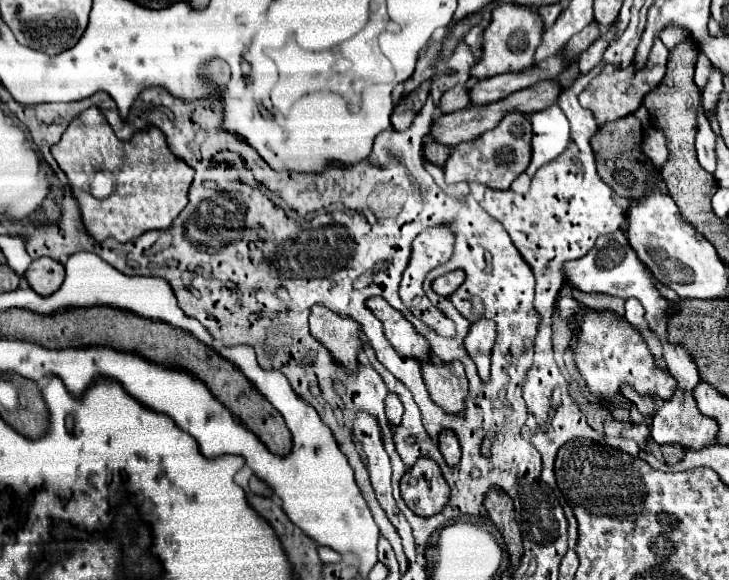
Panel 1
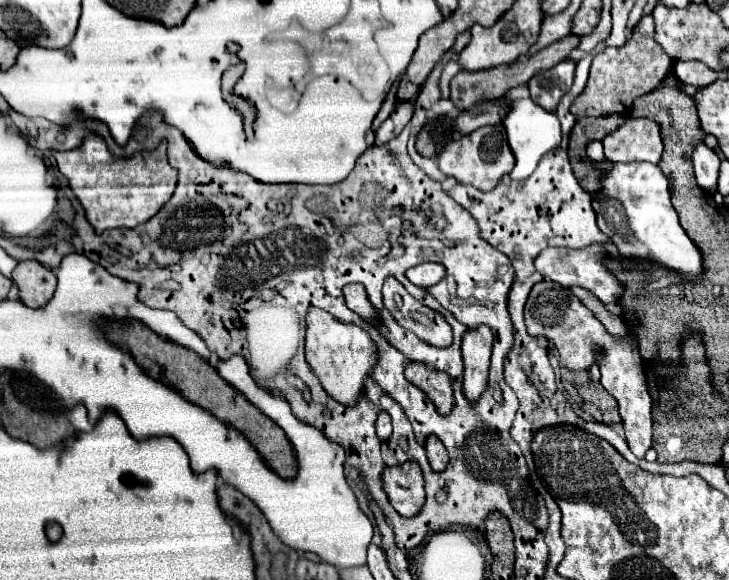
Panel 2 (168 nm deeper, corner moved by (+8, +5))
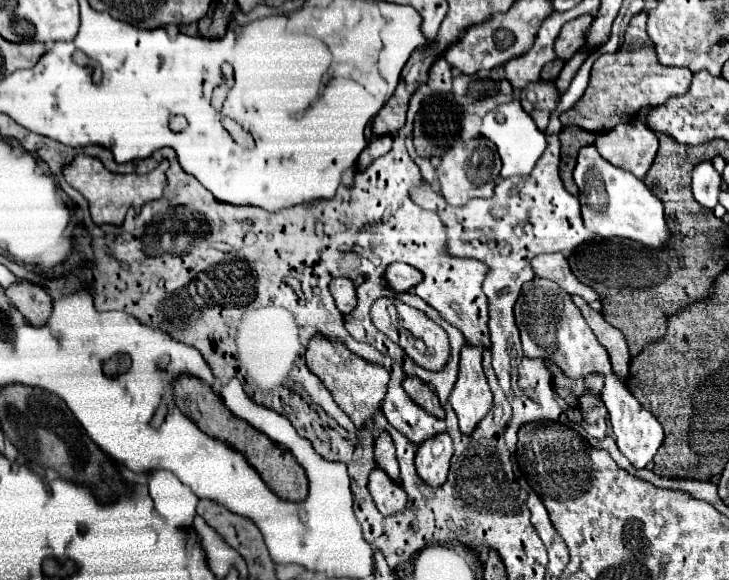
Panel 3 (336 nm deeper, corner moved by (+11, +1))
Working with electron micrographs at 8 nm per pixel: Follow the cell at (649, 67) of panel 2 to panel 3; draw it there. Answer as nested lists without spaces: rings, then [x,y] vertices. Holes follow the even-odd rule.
[[[642,10],[632,16],[622,46],[614,54],[602,54],[594,62],[584,96],[576,106],[560,114],[560,122],[562,126],[578,126],[594,134],[604,134],[620,122],[632,122],[640,108],[658,106],[670,94],[686,94],[690,82],[692,72],[688,68],[668,68],[658,62],[654,44],[646,34],[646,12]]]

